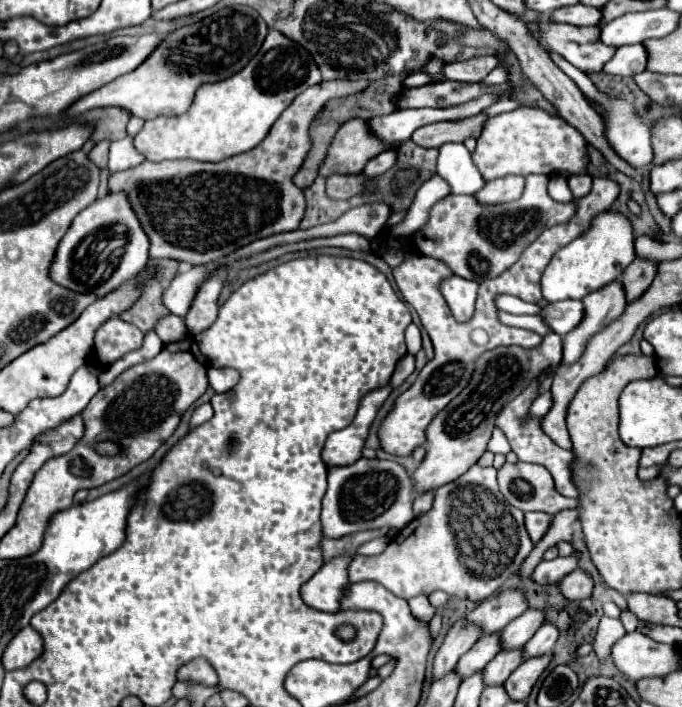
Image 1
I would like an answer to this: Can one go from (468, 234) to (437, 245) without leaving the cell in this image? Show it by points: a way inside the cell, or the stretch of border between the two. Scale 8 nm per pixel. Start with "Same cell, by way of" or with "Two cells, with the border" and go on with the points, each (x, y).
Same cell, by way of (454, 245)

